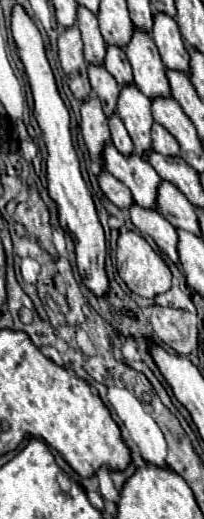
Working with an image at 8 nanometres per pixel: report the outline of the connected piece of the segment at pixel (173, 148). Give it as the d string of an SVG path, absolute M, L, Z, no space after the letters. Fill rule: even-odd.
M152 124L152 148L164 156L176 156L180 152L178 140L160 124Z

